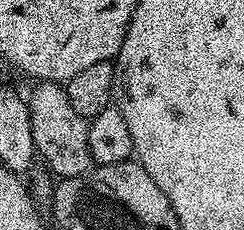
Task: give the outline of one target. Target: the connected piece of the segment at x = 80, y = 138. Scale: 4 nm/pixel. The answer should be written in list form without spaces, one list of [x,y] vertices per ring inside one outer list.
[[[38,82],[33,86],[35,88],[28,92],[28,103],[35,153],[55,177],[85,176],[92,167],[88,150],[87,117],[72,110],[72,102],[68,102],[68,94],[61,83]]]

